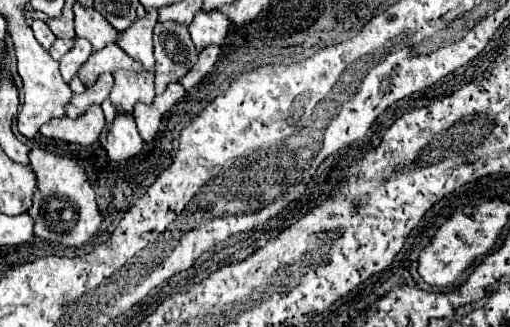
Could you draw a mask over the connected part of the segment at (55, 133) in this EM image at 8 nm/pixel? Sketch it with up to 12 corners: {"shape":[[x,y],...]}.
{"shape":[[100,104],[78,118],[52,118],[40,134],[90,146],[106,120]]}

